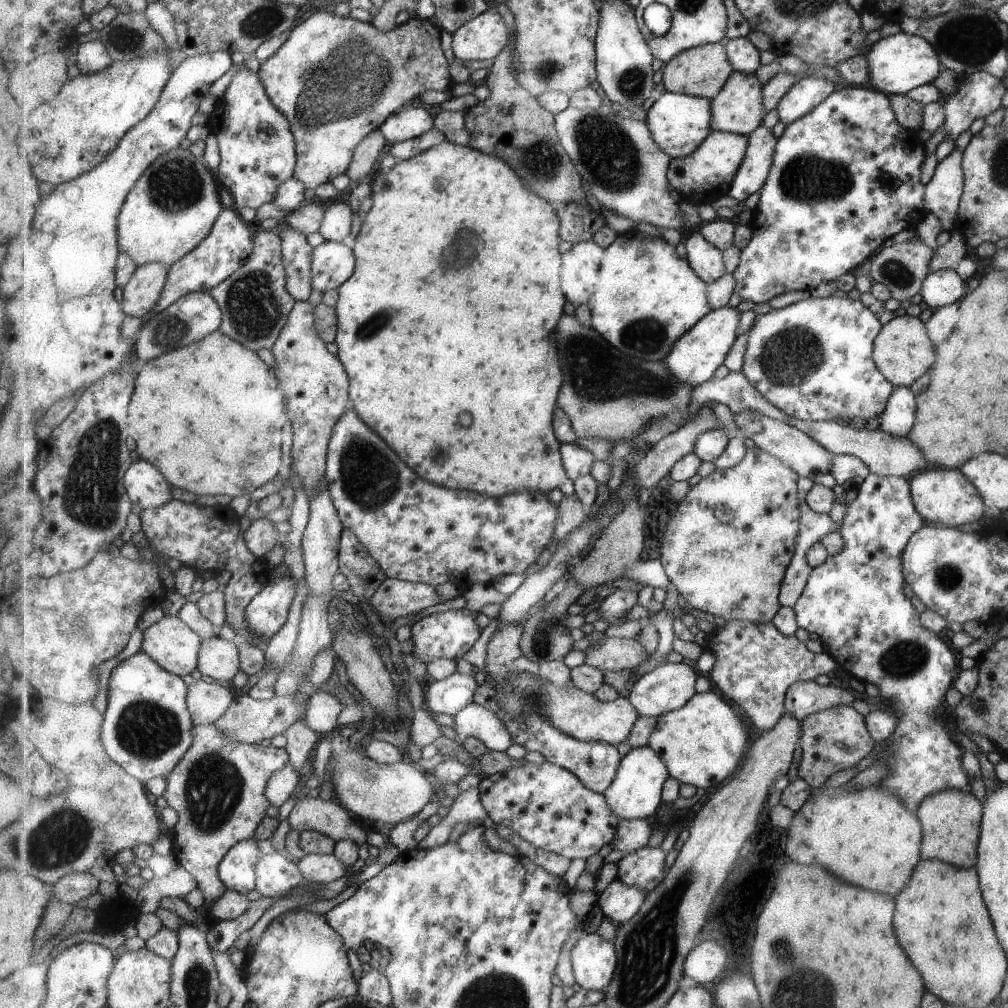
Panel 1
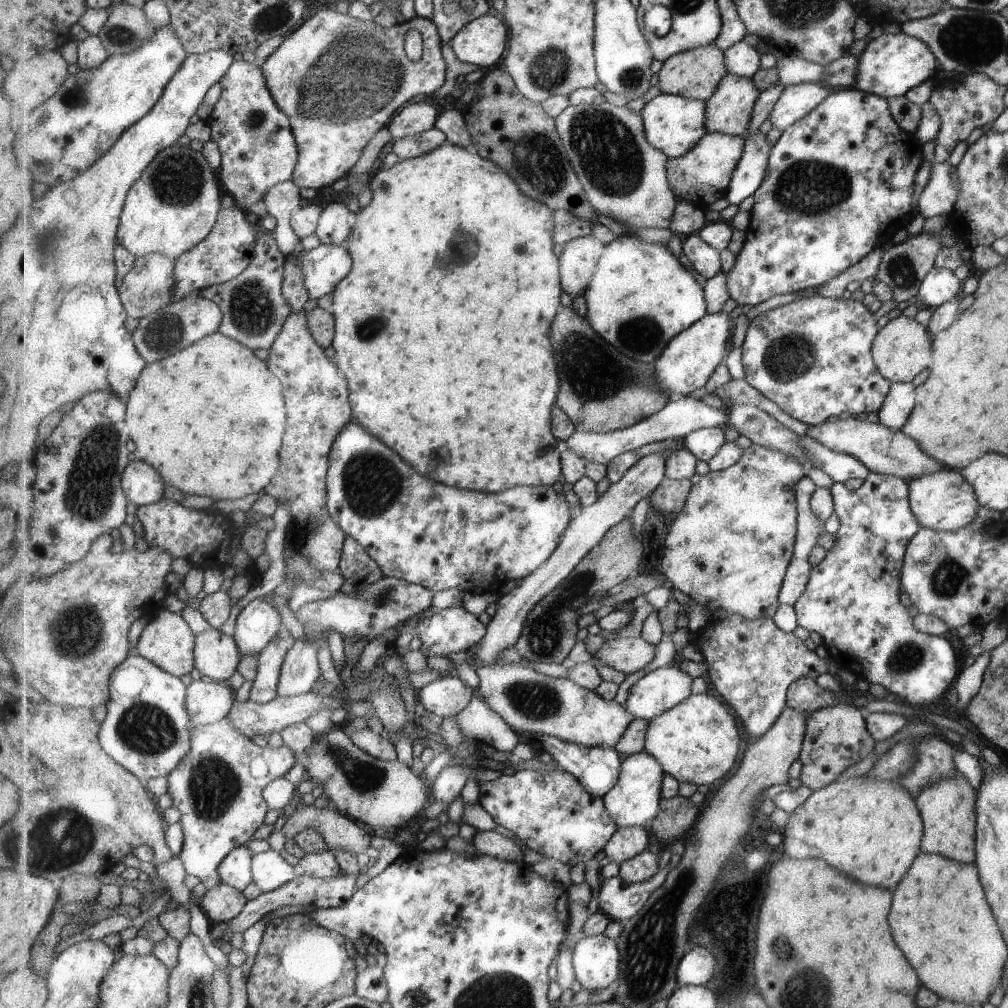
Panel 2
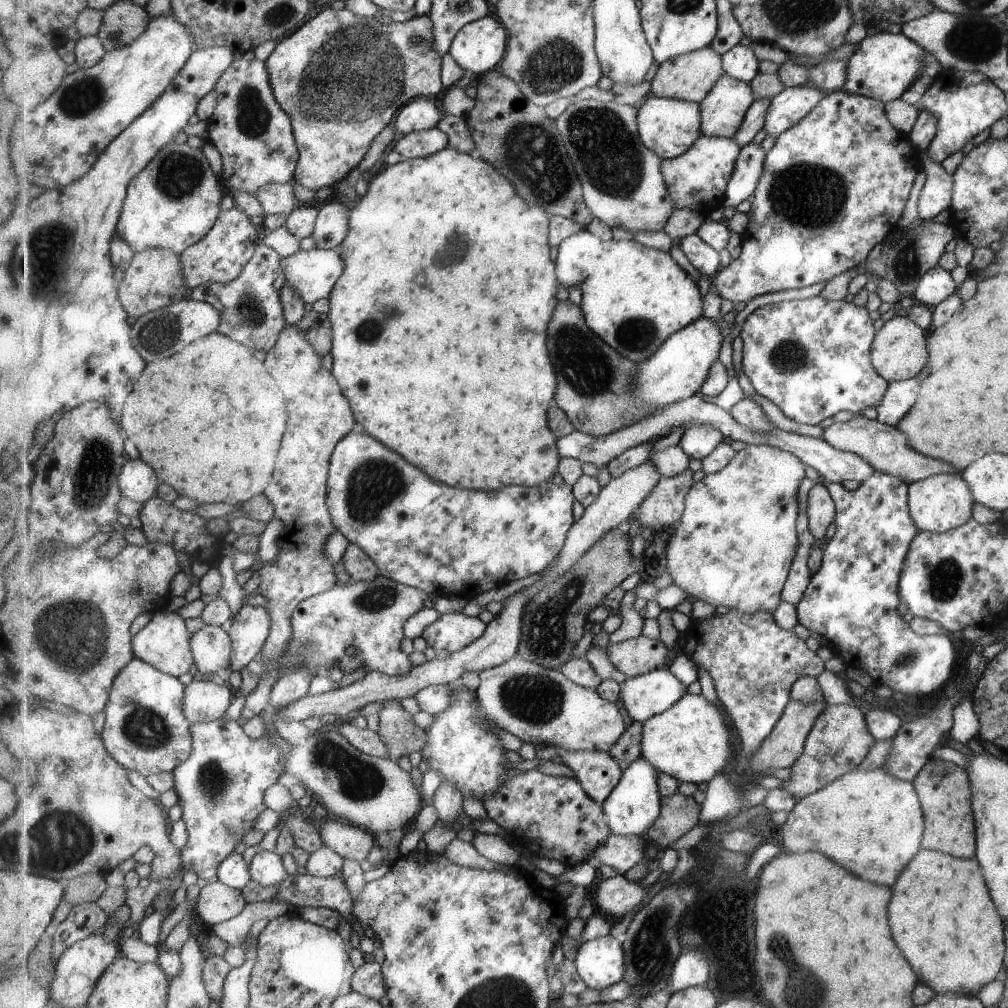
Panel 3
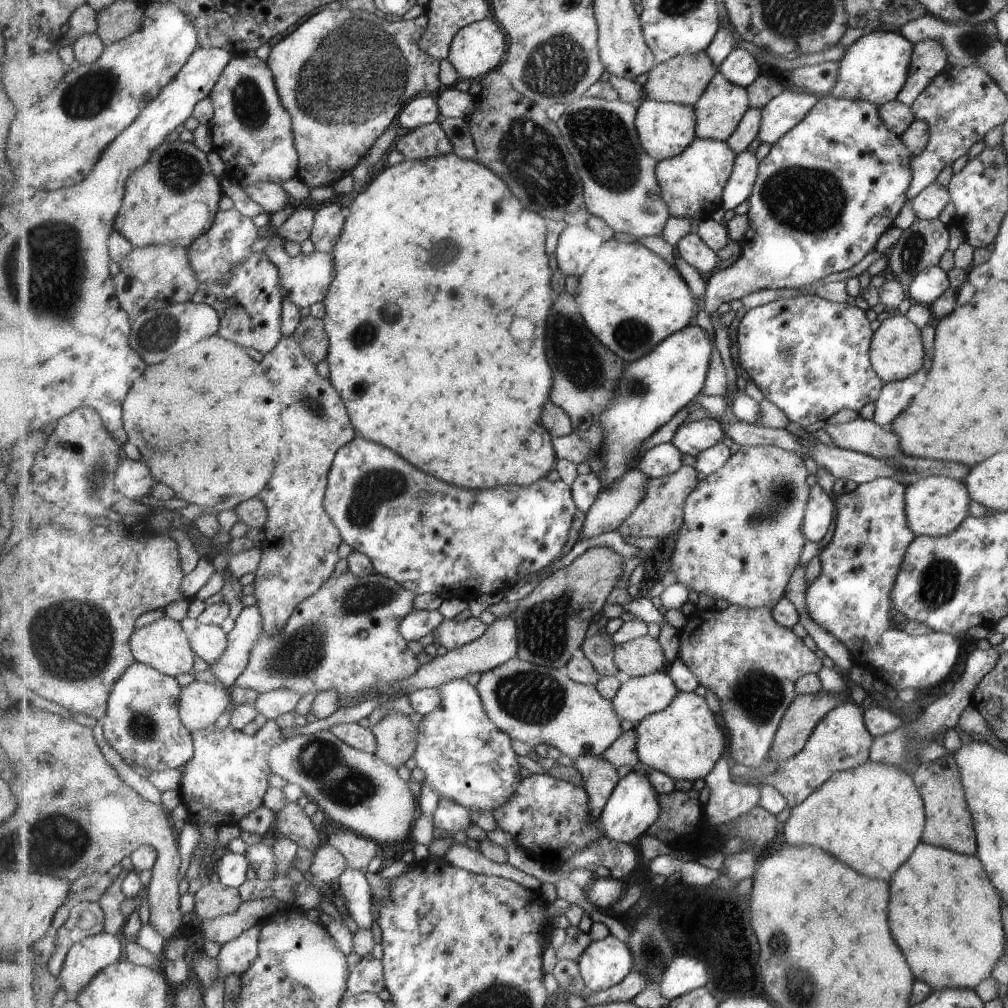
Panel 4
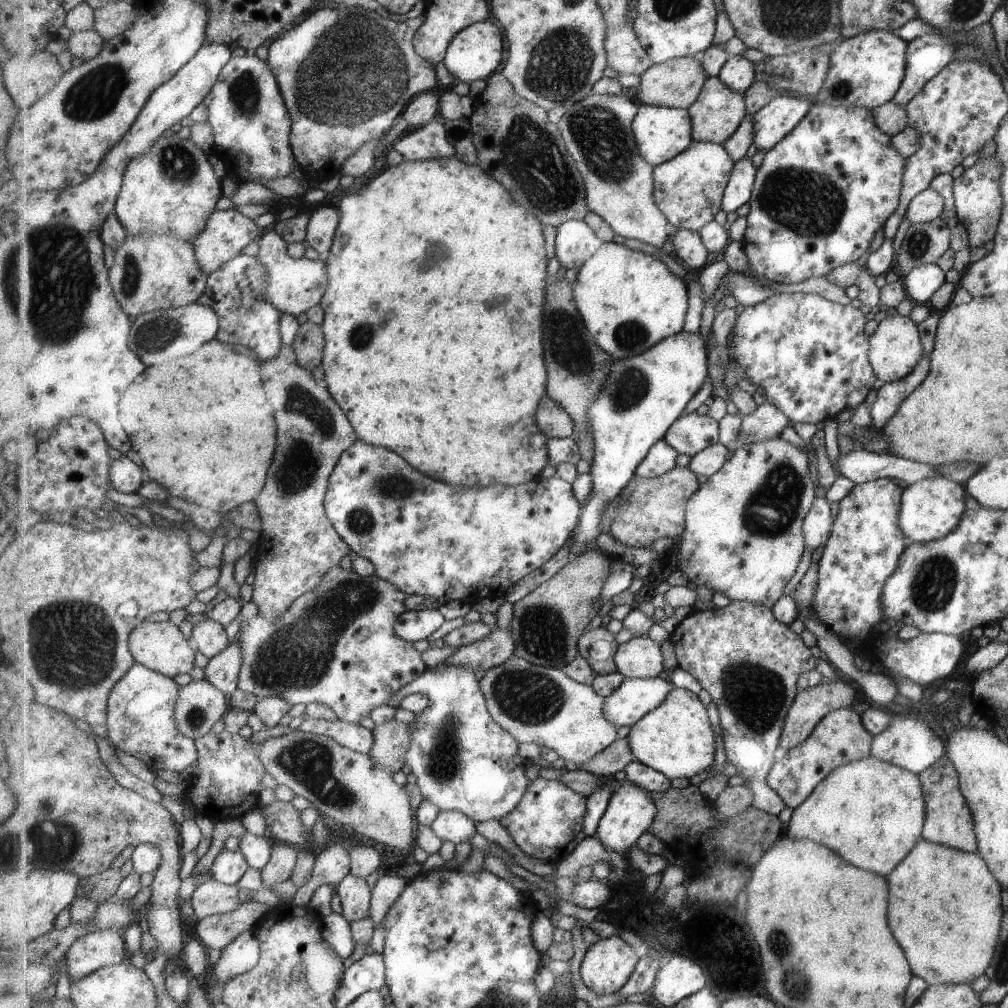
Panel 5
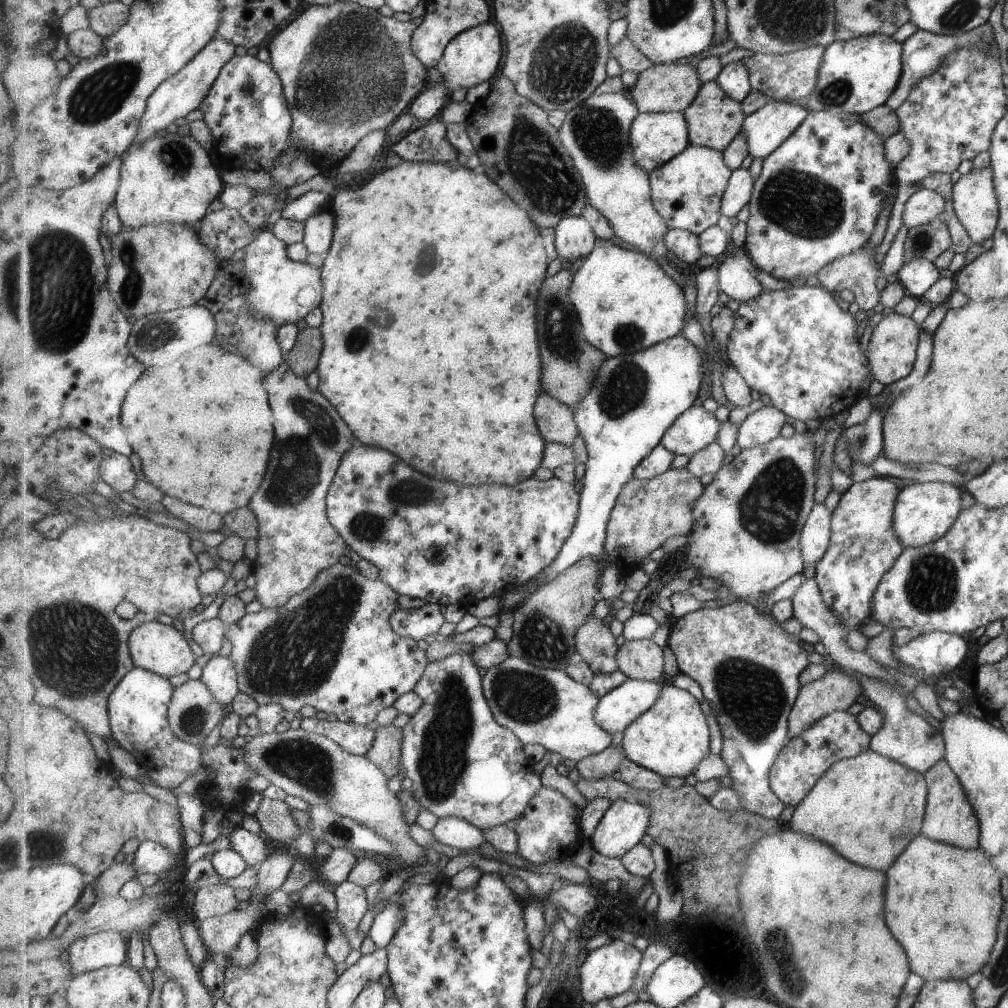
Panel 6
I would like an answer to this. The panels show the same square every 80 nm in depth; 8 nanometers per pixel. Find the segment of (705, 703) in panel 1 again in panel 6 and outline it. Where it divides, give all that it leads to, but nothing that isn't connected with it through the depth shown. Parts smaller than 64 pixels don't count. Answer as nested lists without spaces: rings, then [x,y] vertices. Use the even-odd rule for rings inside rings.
[[[666,682],[659,700],[624,730],[621,746],[627,757],[657,774],[689,776],[694,774],[699,763],[711,754],[709,748],[711,732],[707,715],[701,710],[701,703],[691,692]]]

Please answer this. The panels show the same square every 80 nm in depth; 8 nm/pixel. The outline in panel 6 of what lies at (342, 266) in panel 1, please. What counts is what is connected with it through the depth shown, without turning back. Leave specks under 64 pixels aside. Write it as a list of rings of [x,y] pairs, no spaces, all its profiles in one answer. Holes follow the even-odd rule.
[[[266,227],[260,230],[259,236],[245,248],[247,254],[244,258],[246,274],[249,278],[245,285],[246,299],[251,305],[251,315],[259,318],[273,319],[280,327],[285,323],[296,323],[303,320],[312,310],[321,306],[324,297],[324,280],[322,279],[322,267],[316,268],[309,262],[294,261],[288,255],[288,244],[283,242],[271,229]]]

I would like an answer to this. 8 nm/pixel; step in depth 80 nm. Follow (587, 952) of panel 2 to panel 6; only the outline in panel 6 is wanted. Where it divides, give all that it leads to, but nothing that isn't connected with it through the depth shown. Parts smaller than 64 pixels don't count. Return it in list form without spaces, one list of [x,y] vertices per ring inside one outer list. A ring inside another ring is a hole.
[[[612,939],[607,944],[586,953],[579,968],[583,1000],[594,1006],[600,1000],[610,999],[612,996],[632,990],[643,957],[644,953],[621,939]]]

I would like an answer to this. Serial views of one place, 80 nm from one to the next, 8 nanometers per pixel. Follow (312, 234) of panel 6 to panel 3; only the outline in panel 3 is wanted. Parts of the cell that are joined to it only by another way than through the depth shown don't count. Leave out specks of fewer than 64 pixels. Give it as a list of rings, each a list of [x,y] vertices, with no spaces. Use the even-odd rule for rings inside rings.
[[[329,202],[319,211],[313,239],[320,249],[338,249],[349,232],[351,210],[339,202]]]

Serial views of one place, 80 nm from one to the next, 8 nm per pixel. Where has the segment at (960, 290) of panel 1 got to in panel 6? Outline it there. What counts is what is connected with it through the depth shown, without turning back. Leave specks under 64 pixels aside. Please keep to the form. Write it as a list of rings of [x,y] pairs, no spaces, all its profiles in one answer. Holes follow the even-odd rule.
[[[919,257],[904,262],[896,274],[906,294],[916,301],[921,300],[922,294],[940,277],[938,268],[931,261]]]

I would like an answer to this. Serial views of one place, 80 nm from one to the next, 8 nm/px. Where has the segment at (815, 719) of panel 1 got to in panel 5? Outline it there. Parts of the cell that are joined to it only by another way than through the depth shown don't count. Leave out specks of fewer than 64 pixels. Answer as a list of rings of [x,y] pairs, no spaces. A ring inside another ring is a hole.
[[[851,706],[828,712],[815,727],[811,736],[786,753],[781,753],[770,770],[767,782],[786,802],[788,807],[796,809],[823,782],[831,771],[842,764],[865,759],[870,756],[870,744],[873,736],[861,726],[859,714],[851,710]]]

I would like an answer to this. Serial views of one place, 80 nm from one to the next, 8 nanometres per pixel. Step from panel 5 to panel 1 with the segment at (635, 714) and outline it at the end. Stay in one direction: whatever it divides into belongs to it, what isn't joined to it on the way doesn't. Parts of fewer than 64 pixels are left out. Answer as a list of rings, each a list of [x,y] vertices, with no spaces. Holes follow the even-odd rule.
[[[681,661],[678,663],[663,663],[652,671],[640,677],[628,694],[629,700],[635,705],[640,716],[657,717],[685,706],[695,694],[695,684],[701,673],[695,669],[694,663]]]

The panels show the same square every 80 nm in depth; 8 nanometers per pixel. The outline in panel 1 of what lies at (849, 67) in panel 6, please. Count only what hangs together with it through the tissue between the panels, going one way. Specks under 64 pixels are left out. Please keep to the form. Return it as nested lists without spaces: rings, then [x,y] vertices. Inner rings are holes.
[[[903,31],[878,39],[864,56],[868,62],[869,82],[867,87],[877,89],[887,96],[890,94],[904,95],[923,83],[931,83],[941,72],[941,64],[935,48],[923,37],[908,35]]]

